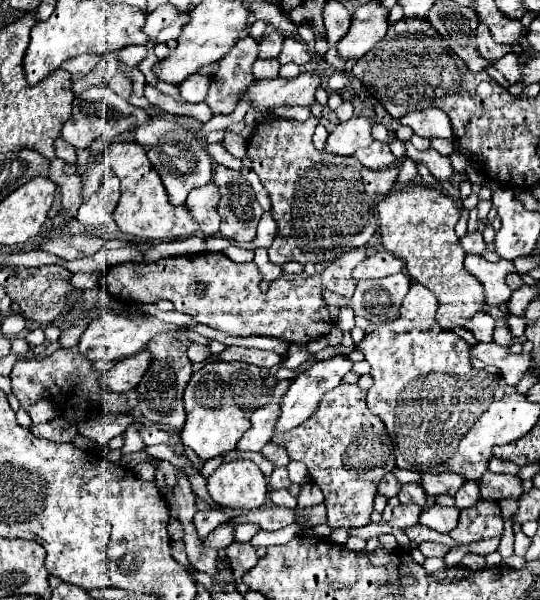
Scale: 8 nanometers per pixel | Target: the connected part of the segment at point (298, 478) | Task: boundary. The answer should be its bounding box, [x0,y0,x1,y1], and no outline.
[288,462,310,484]

